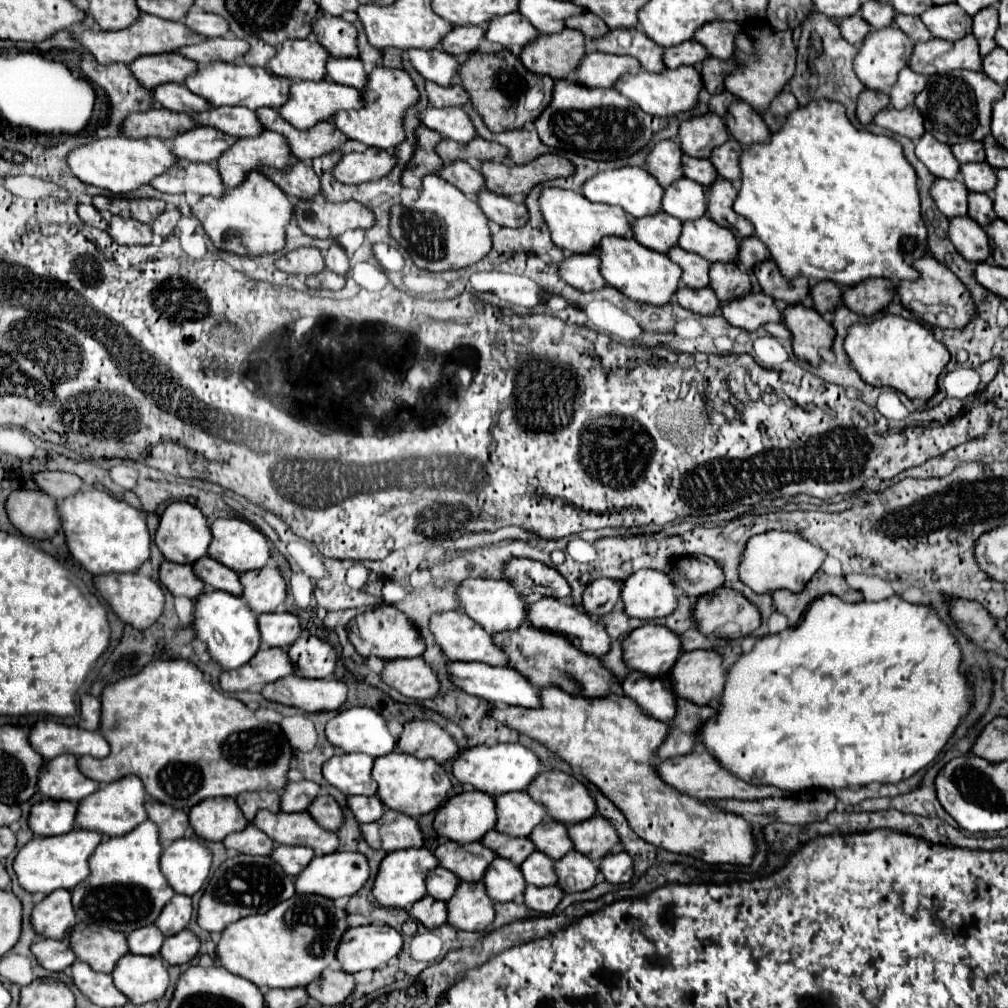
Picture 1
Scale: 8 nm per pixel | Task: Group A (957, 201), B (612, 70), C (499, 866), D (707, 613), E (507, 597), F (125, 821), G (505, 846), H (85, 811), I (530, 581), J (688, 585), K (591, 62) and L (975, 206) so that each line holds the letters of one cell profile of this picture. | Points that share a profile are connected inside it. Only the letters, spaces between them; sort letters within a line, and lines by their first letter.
A
B K
C
D
E
F H
G
I
J
L

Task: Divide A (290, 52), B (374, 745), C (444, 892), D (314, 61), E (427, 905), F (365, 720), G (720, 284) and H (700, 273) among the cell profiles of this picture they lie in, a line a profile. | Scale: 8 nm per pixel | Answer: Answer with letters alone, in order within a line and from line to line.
A D
B F
C
E
G
H

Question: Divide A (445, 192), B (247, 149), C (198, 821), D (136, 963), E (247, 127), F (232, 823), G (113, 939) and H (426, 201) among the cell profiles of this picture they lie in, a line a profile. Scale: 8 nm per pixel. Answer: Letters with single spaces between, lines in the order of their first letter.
A H
B
C F
D
E
G

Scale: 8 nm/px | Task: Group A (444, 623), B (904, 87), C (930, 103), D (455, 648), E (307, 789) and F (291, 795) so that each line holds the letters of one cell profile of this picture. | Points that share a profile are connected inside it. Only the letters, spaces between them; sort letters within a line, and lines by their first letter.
A D
B
C
E F

